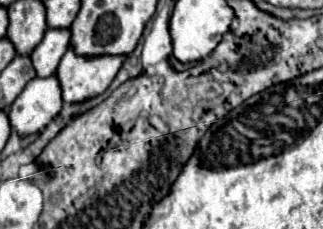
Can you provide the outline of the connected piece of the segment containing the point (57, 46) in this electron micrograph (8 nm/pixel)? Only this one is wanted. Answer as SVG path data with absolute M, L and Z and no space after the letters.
M46 30L46 36L38 44L38 48L34 48L34 52L30 54L36 76L40 78L52 76L68 44L70 44L70 30Z

